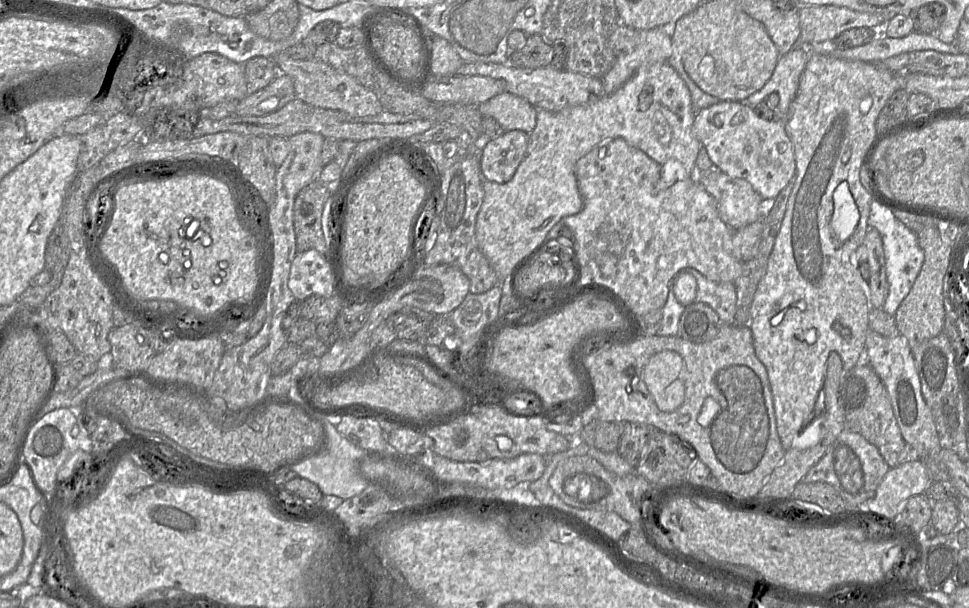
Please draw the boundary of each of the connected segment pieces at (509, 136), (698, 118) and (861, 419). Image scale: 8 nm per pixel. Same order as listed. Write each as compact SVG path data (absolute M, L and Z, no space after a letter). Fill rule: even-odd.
M520 130L504 131L481 149L479 167L484 179L502 184L509 181L523 160L528 134Z
M720 100L696 111L694 132L715 168L746 180L763 199L774 199L795 176L796 160L784 121L763 119L743 102Z
M866 361L857 363L840 385L842 407L845 415L845 429L862 435L876 446L890 468L899 465L899 456L906 442L897 424L893 408L885 385Z

